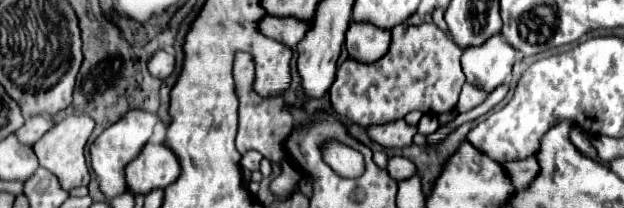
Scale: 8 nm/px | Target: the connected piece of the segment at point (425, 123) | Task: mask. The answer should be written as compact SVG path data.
M424 114L422 118L420 118L420 122L418 122L418 132L420 134L424 134L424 136L428 136L432 130L436 130L440 124L438 124L438 120L436 120L436 116L434 114Z

